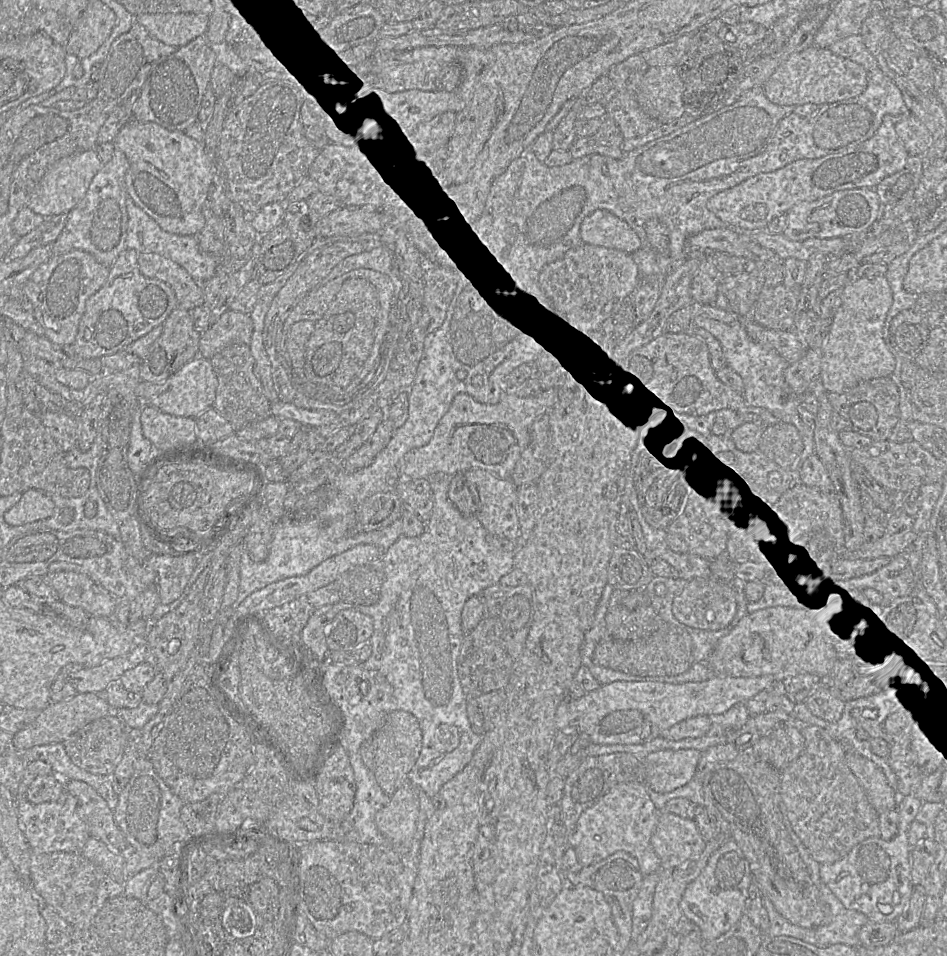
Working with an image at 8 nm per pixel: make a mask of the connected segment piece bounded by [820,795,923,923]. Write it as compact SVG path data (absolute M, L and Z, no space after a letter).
M903 796L898 806L898 832L893 839L867 838L855 845L841 860L820 866L822 882L847 909L863 913L869 922L895 922L910 901L915 887L911 882L912 847L908 841L908 831L922 804L914 796Z

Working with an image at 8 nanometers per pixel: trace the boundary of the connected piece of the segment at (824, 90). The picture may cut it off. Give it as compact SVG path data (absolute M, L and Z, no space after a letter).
M811 46L791 55L762 85L766 97L776 105L791 106L807 103L827 104L861 95L868 85L864 67L840 57L829 48Z

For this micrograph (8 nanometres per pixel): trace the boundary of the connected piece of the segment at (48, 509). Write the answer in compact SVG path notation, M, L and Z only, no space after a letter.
M40 490L25 491L21 499L4 514L5 522L10 526L22 526L52 516L55 504L50 496Z

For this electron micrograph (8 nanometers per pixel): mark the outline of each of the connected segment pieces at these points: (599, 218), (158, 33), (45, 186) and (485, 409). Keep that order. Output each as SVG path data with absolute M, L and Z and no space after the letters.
M597 209L581 223L580 237L584 243L615 248L633 253L644 242L627 222L611 212Z
M192 13L134 15L134 22L142 25L152 37L176 47L184 46L205 34L209 19L205 14Z
M95 149L58 160L38 183L31 196L28 207L45 219L55 215L69 213L85 197L91 181L102 168L102 164Z
M548 389L535 397L520 398L504 390L496 404L477 402L466 393L457 394L438 422L428 444L408 451L399 462L402 478L428 479L435 474L449 477L469 469L484 469L498 477L510 478L522 451L530 443L530 427L541 414L549 412L558 401L558 391Z

